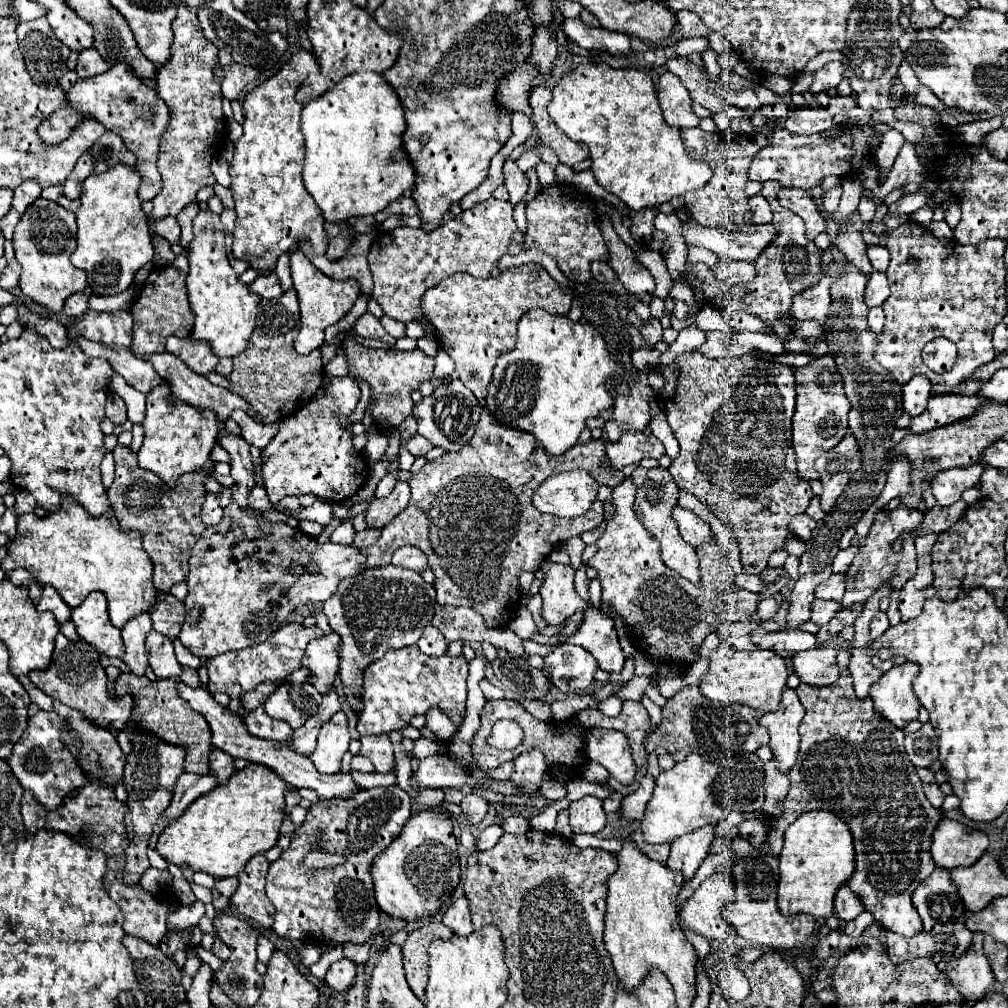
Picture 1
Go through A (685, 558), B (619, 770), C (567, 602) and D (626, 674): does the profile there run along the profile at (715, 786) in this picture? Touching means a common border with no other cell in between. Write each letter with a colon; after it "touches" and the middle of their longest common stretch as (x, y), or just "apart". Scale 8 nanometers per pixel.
A: apart
B: apart
C: apart
D: apart

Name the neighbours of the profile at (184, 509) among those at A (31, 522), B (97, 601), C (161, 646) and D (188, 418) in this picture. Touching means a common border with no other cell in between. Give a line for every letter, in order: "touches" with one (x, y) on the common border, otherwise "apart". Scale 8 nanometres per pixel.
A: touches (141, 544)
B: apart
C: apart
D: touches (160, 477)

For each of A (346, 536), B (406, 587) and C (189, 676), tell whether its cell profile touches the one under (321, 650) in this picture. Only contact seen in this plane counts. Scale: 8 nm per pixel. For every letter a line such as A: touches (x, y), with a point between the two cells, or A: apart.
A: apart
B: touches (337, 649)
C: apart

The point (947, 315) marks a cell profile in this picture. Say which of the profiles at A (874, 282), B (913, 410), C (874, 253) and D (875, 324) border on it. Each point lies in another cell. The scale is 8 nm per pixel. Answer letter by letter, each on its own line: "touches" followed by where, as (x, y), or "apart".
A: touches (889, 288)
B: touches (917, 375)
C: touches (889, 258)
D: touches (884, 321)

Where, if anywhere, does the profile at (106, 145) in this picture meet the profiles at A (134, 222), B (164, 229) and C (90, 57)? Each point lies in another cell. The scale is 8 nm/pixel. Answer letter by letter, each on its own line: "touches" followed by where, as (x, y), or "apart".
A: touches (113, 168)
B: apart
C: apart

